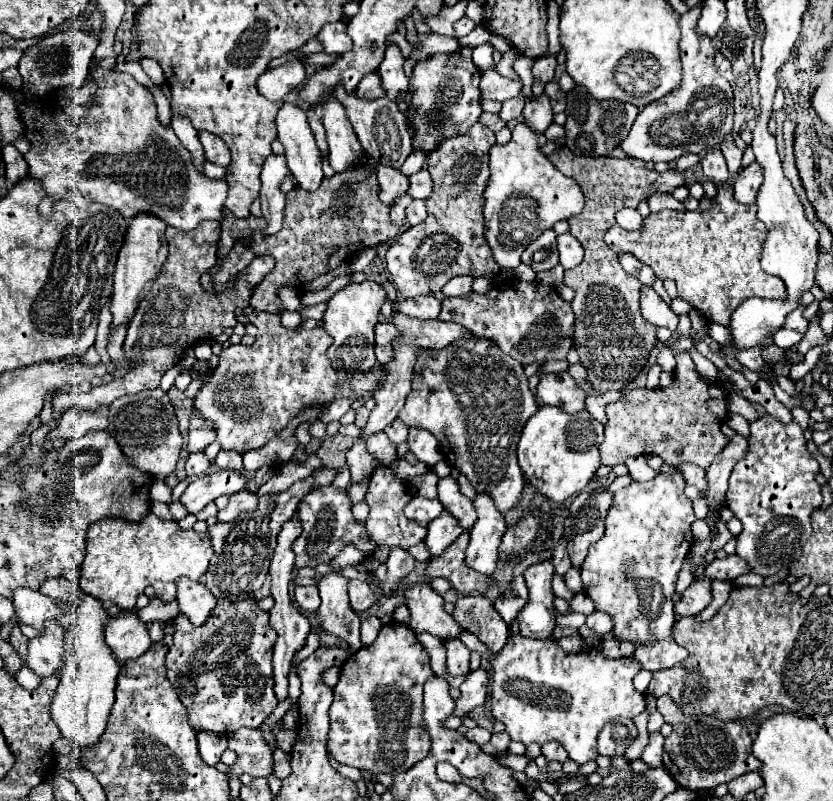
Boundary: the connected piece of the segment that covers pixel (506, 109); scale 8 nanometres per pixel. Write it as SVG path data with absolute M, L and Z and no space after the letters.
M516 96L516 98L512 98L512 100L502 102L502 110L498 112L498 116L500 116L504 122L508 122L508 120L512 120L512 118L518 118L518 116L522 114L522 110L524 110L524 96Z

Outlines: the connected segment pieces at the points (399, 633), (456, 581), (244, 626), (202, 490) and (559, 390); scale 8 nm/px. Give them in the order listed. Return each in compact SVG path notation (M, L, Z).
M390 622L382 626L376 642L354 652L340 670L340 680L334 686L334 700L328 710L328 752L332 758L340 764L368 770L372 774L406 772L416 762L424 760L430 752L430 736L426 724L422 724L422 686L430 676L434 676L434 672L416 634L402 622Z
M462 532L454 544L450 544L444 556L428 562L426 576L428 578L446 578L460 594L472 592L488 592L488 576L472 574L470 568L464 564L464 548L468 546L468 532Z
M218 600L212 616L206 624L194 626L184 616L174 620L174 646L166 656L168 680L172 682L180 702L186 706L188 722L196 732L216 732L232 734L238 728L258 728L268 714L278 706L272 692L272 652L276 642L276 632L268 622L270 614L260 610L256 600L228 602Z
M218 470L190 482L180 502L188 508L190 514L198 514L206 504L214 502L220 496L232 496L236 492L248 490L248 480L242 472Z
M568 372L542 374L536 394L542 400L542 404L556 406L568 414L576 414L584 410L586 394Z

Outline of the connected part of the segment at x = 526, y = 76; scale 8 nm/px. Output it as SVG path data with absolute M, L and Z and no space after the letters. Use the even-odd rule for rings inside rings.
M518 58L516 62L514 62L514 70L516 70L516 74L520 76L520 80L530 80L530 86L532 86L532 62L534 62L534 58Z

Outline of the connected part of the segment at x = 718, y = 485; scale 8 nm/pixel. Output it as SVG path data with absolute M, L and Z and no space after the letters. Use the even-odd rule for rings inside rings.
M736 434L734 438L728 440L726 448L720 452L720 456L716 456L712 460L712 464L706 470L708 488L706 488L704 496L708 500L708 514L704 520L710 526L710 532L716 530L716 522L720 520L720 508L724 506L724 494L728 490L730 472L732 472L736 460L740 460L740 456L744 456L744 448L748 448L748 438L742 438L740 434Z

